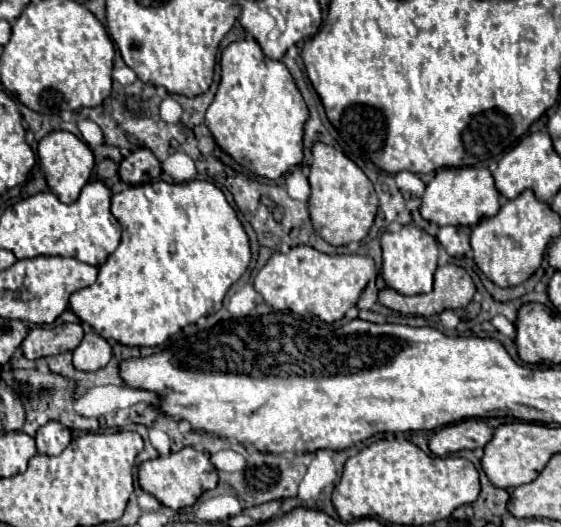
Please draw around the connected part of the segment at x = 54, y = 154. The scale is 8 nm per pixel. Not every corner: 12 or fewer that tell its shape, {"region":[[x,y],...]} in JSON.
{"region":[[50,132],[38,156],[50,190],[76,202],[94,154],[70,132]]}

